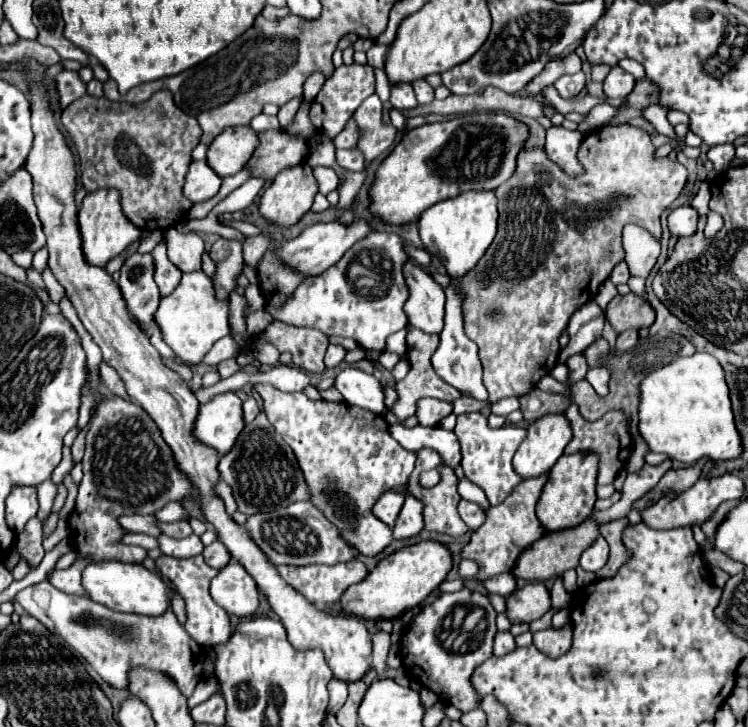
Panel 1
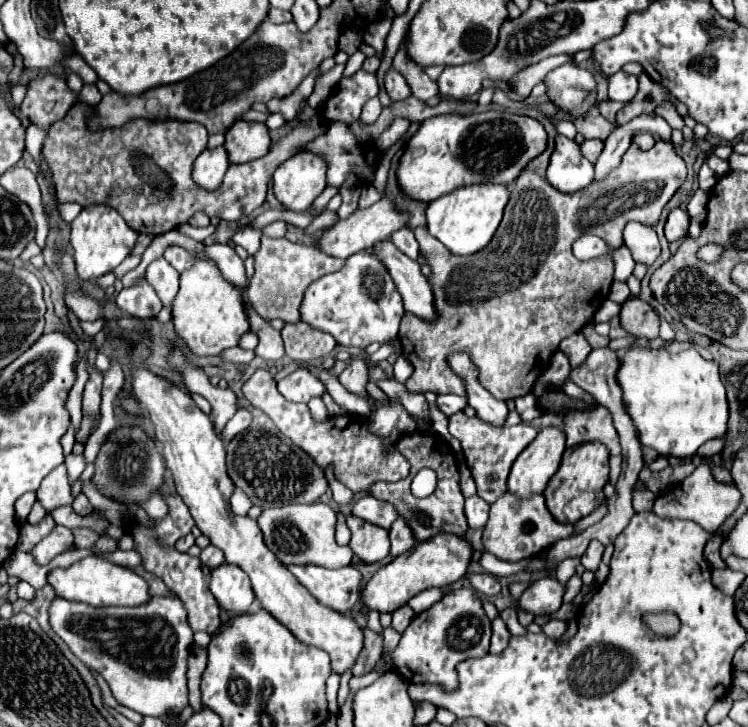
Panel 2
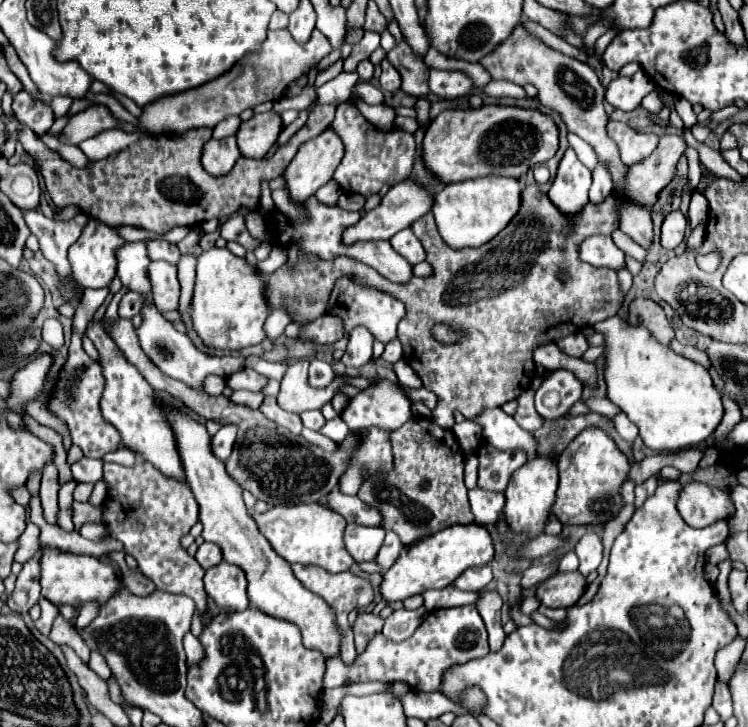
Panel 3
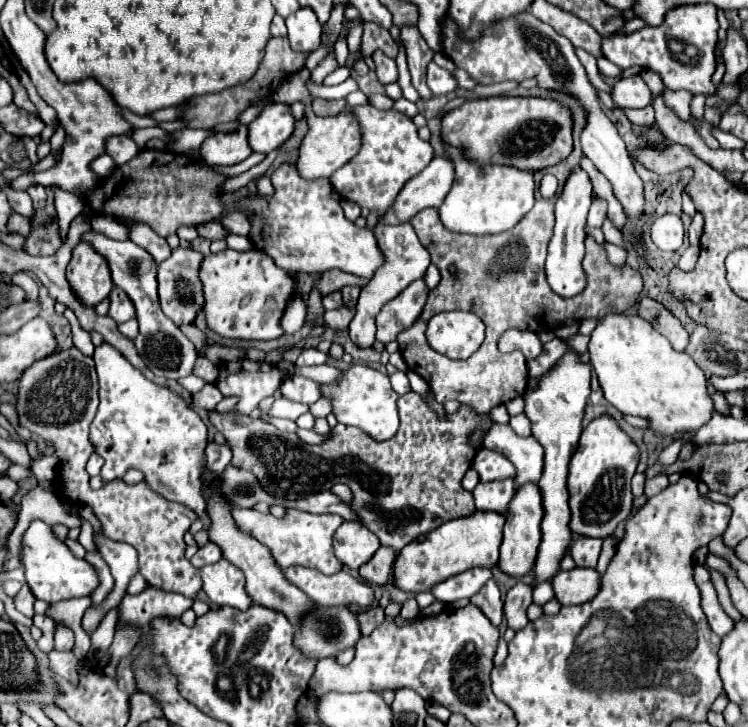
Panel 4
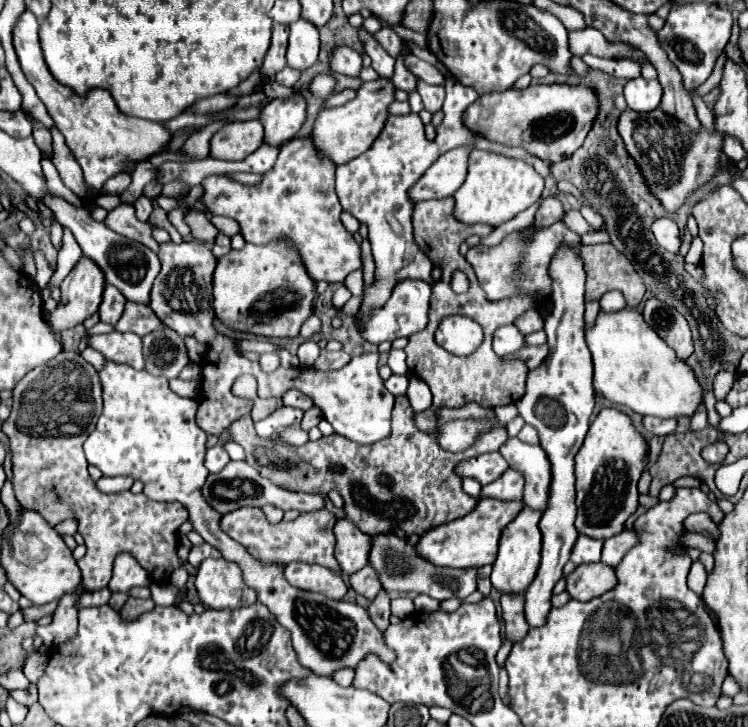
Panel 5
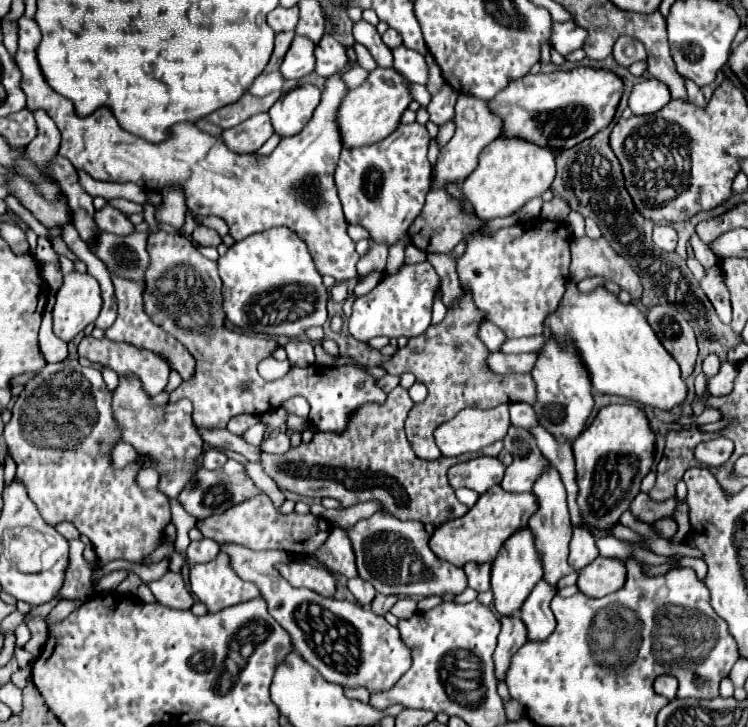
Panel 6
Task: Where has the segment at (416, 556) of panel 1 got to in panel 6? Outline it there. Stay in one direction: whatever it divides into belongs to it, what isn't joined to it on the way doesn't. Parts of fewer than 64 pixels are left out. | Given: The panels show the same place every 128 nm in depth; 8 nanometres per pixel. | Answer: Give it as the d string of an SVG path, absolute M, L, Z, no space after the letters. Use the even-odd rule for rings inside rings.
M496 486L496 488L490 488L488 492L480 494L478 502L466 512L466 516L440 524L434 530L434 534L430 536L428 546L432 548L432 552L438 558L448 560L450 564L460 566L460 568L468 562L492 564L492 560L496 558L504 540L514 532L514 528L528 524L528 518L532 516L532 512L536 512L536 500L530 492L526 492L526 494L504 492L500 486Z

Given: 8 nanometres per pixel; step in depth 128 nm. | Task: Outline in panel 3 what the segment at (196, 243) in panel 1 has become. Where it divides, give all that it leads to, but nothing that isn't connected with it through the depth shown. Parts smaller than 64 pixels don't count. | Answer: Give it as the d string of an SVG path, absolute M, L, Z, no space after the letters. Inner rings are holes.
M150 240L148 242L148 256L150 260L164 260L174 266L180 264L180 250L176 244L164 242L164 240Z

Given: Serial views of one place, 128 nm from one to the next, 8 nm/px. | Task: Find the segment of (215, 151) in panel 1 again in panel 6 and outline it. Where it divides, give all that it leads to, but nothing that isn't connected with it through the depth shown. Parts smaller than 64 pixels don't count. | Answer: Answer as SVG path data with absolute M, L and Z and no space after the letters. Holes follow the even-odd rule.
M302 84L286 92L268 110L274 132L282 138L300 132L304 124L312 118L312 112L318 104L320 104L320 90L312 84Z

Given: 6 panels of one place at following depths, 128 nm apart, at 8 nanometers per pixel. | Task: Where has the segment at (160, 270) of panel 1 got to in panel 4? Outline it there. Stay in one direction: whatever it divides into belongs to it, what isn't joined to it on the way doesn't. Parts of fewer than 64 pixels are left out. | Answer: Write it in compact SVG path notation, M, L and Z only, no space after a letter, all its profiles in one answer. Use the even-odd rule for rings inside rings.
M176 248L172 250L172 256L168 260L158 264L158 296L160 296L162 312L176 324L192 322L196 316L196 310L202 308L202 290L200 290L200 280L198 280L200 260L202 260L200 252ZM188 288L194 288L194 290L188 292Z

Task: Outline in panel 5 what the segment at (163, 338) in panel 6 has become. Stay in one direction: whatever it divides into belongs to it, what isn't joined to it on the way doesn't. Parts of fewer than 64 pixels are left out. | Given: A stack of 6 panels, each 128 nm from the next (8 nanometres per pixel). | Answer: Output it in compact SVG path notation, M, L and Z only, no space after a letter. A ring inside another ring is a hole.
M130 300L126 302L126 310L122 318L116 324L116 330L120 332L134 332L138 336L144 336L160 326L160 320L152 312L152 308L144 304L132 304Z

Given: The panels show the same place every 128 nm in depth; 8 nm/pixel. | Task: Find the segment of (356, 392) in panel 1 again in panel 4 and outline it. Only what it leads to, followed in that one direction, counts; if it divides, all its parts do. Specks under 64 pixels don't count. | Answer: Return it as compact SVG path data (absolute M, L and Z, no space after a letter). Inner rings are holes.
M400 224L400 226L376 226L374 234L378 238L378 244L386 256L384 266L372 276L368 288L364 288L360 292L358 304L356 304L356 316L350 322L350 338L358 348L370 348L376 340L376 324L374 324L374 314L380 310L382 304L386 304L388 300L392 300L394 296L400 294L400 290L404 290L412 280L418 280L424 276L428 264L430 264L430 256L426 252L426 248L420 244L414 228L410 224Z

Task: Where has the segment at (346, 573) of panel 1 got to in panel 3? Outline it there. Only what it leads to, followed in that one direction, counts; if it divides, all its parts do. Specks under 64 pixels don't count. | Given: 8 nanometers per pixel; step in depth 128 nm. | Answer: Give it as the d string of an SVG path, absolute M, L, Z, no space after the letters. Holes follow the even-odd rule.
M292 564L292 570L294 570L294 576L314 594L322 596L330 606L332 610L336 612L336 620L338 624L342 626L342 630L346 632L346 638L342 640L342 662L344 664L352 664L356 660L356 650L354 650L354 636L352 636L352 630L350 630L350 624L348 624L348 614L350 610L358 608L358 606L366 606L372 602L374 598L374 592L372 592L372 586L366 578L360 578L352 572L340 572L340 574L330 574L326 572L324 568L318 568L318 566L302 566L302 564Z

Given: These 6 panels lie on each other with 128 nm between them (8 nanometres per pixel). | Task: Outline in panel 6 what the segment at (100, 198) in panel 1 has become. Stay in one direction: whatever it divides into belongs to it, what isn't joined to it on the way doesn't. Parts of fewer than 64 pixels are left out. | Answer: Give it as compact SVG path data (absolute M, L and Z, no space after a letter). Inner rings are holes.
M72 272L64 276L64 284L56 294L54 334L70 342L80 330L98 318L102 308L100 284L90 274Z

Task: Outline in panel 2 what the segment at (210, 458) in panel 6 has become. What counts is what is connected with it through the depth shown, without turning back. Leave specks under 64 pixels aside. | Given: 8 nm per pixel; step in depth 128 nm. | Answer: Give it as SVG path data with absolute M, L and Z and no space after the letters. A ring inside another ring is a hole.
M238 408L238 412L234 414L234 418L232 418L232 420L228 422L228 426L224 428L222 440L230 442L232 436L236 436L236 434L242 432L242 430L246 430L246 428L250 426L250 422L252 422L252 414L250 414L248 410L244 410L244 408Z

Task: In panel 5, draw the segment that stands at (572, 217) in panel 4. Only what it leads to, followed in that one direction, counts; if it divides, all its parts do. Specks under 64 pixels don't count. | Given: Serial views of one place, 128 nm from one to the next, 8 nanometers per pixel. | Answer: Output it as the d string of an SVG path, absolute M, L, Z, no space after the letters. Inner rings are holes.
M582 242L560 246L552 256L548 274L552 278L552 304L554 310L544 318L544 332L548 334L550 354L540 368L528 372L526 392L516 402L520 416L526 424L534 426L540 436L540 446L548 454L552 464L552 482L548 504L540 520L542 532L542 562L534 582L524 592L524 612L530 626L544 624L550 612L550 596L554 584L564 576L562 568L570 560L570 552L576 544L578 532L574 528L576 504L574 504L574 456L582 446L582 440L590 426L590 414L594 410L592 388L592 358L584 342L584 284L586 272L580 258Z

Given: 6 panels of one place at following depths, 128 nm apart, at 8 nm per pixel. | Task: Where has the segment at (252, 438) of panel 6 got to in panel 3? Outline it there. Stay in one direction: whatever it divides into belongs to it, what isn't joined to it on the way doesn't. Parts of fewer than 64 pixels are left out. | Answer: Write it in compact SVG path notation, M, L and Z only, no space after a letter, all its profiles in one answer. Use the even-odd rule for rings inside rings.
M296 360L288 366L280 394L278 394L278 404L286 412L302 414L306 410L322 408L328 400L332 400L337 390L346 385L343 378L333 379L331 384L325 388L314 388L308 382L308 360Z

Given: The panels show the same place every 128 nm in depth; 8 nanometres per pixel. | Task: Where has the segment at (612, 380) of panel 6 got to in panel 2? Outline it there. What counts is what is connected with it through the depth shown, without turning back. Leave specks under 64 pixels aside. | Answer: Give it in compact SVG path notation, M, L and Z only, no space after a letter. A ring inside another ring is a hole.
M604 300L594 314L594 320L596 322L608 322L612 316L616 316L616 304L612 300ZM630 350L620 364L620 372L616 376L620 380L624 400L628 402L628 416L640 430L640 442L648 448L654 448L660 456L676 456L688 458L694 456L696 450L714 438L724 438L728 432L728 400L724 384L720 382L718 364L712 360L704 360L696 350L686 350L680 354L668 354L664 350Z

